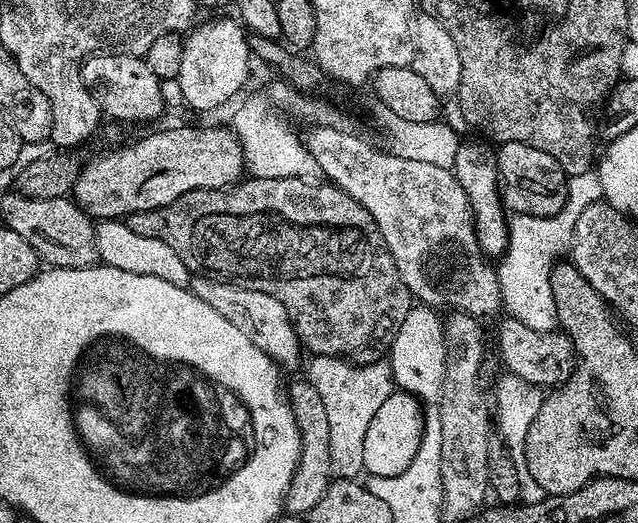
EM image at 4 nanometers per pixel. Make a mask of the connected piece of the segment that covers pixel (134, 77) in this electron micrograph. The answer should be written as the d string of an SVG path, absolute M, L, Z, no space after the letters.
M95 53L86 56L80 64L82 83L98 103L103 116L123 119L126 123L146 123L162 111L163 80L148 69L145 58L137 55L115 55L113 53Z

